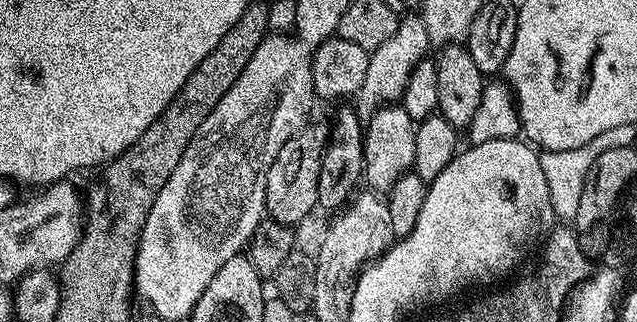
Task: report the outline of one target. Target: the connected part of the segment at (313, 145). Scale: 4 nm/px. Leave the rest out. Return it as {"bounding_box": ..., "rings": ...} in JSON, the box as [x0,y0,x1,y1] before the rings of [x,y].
{"bounding_box":[264,123,329,227],"rings":[[[309,123],[299,129],[278,151],[278,159],[270,163],[270,171],[266,175],[266,199],[264,207],[267,216],[279,224],[291,227],[298,226],[300,220],[311,209],[317,208],[318,171],[322,167],[322,155],[328,146],[329,126]]]}

